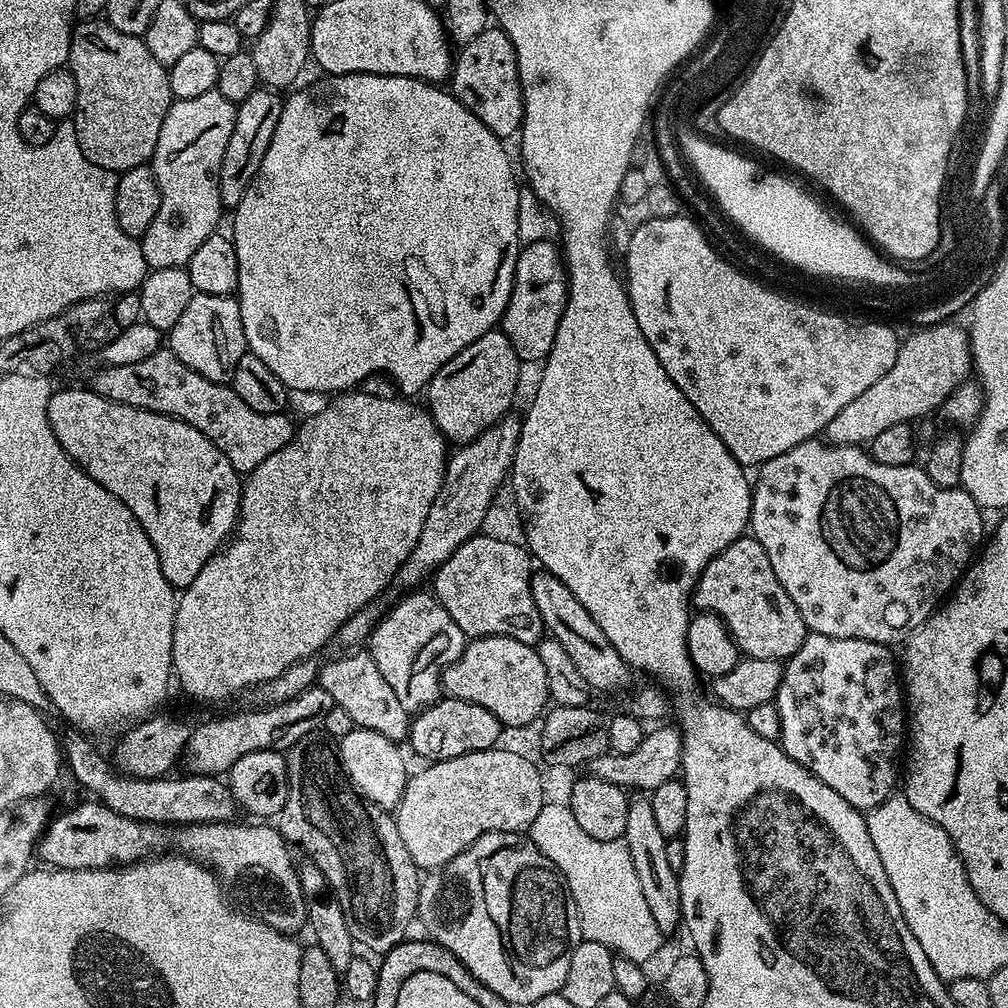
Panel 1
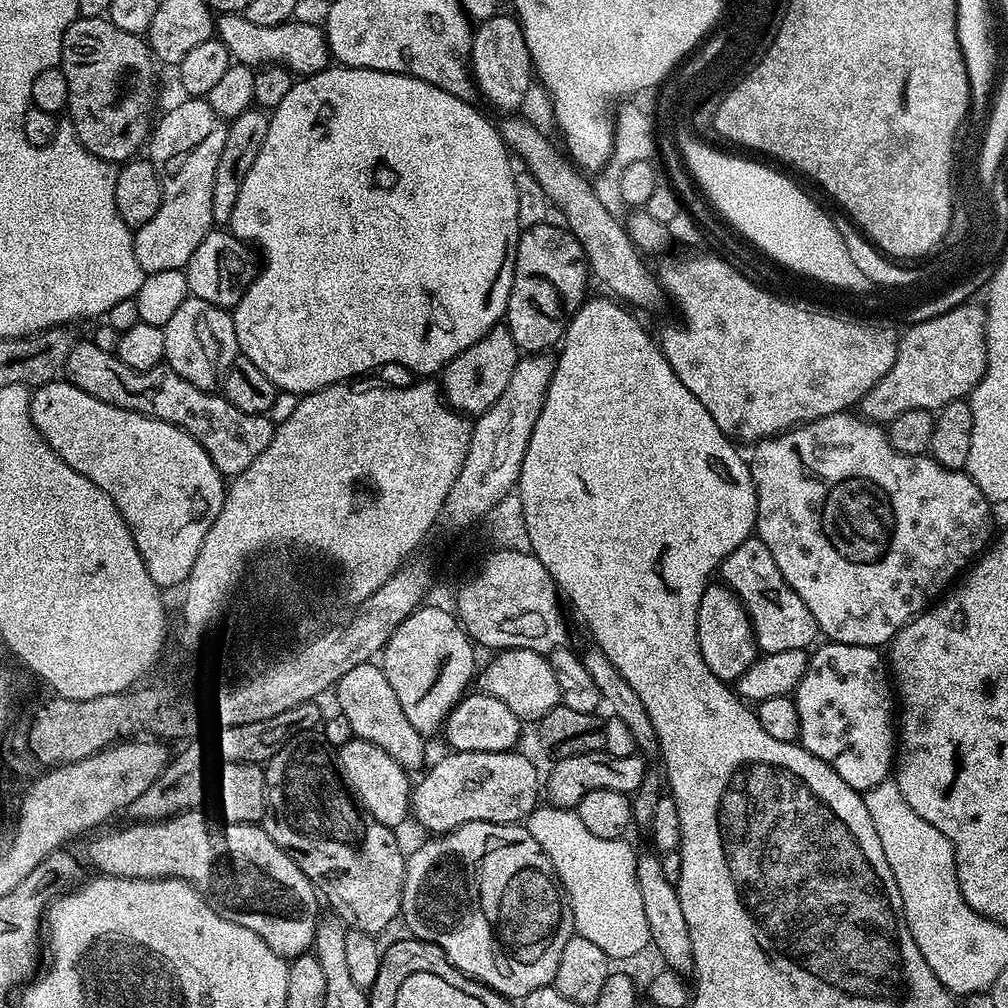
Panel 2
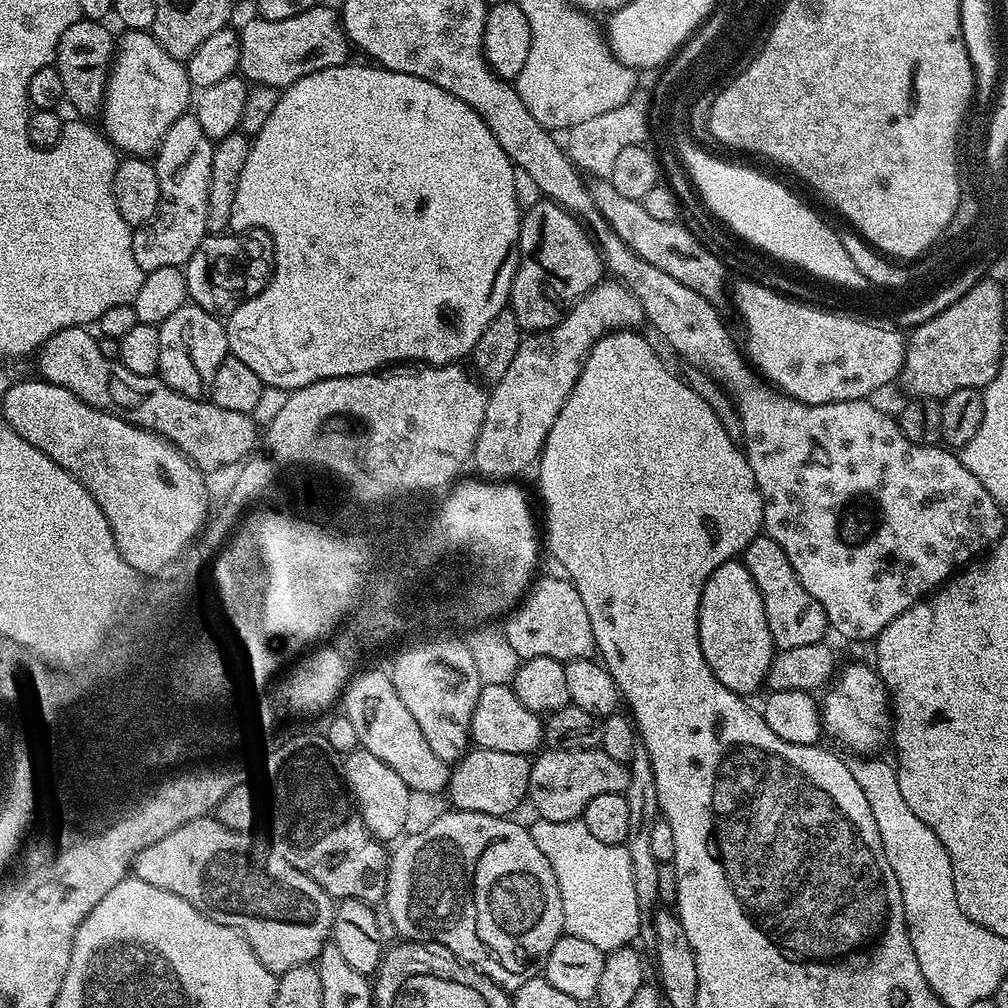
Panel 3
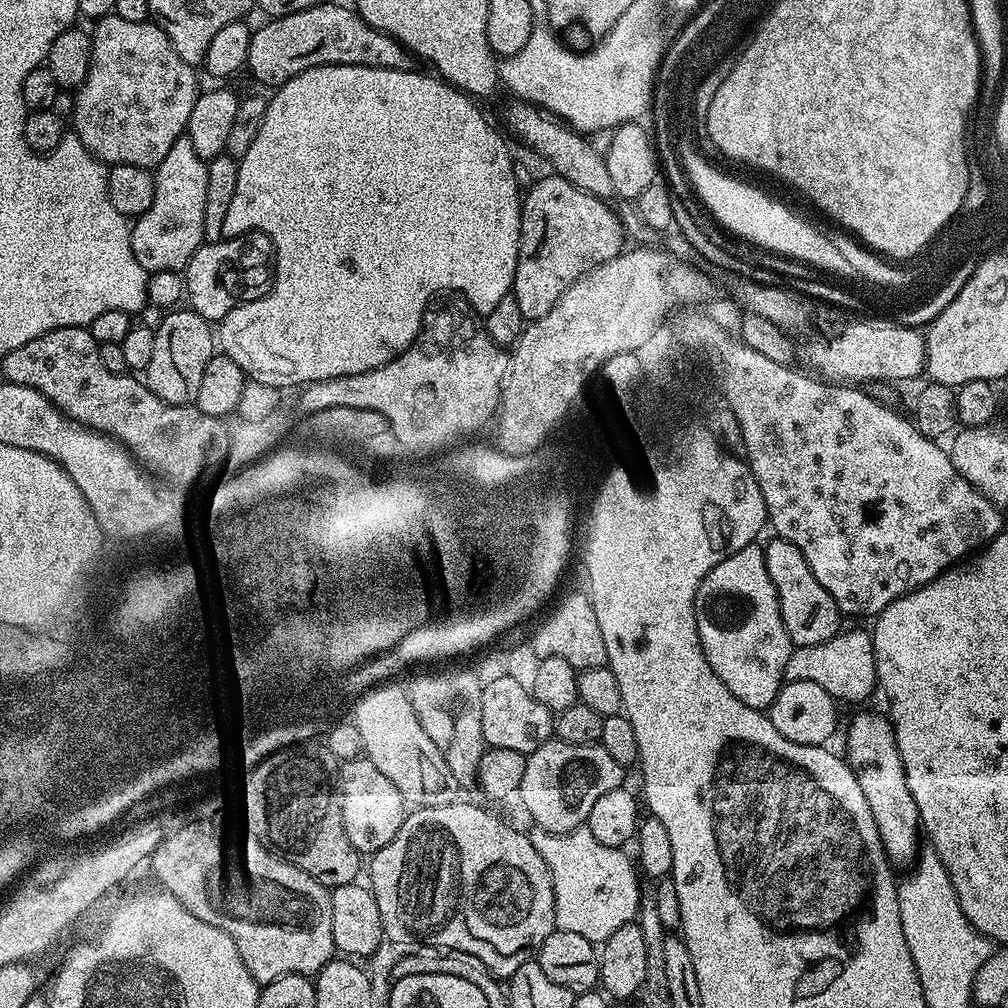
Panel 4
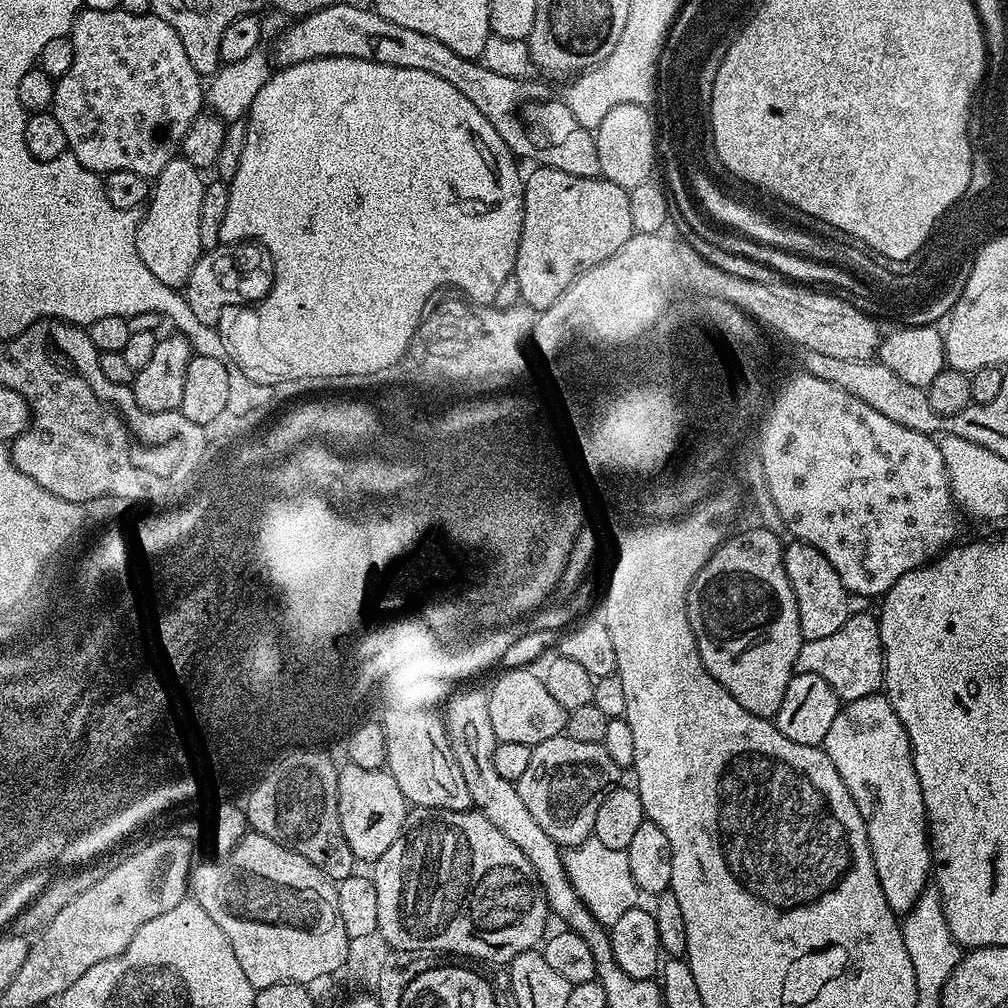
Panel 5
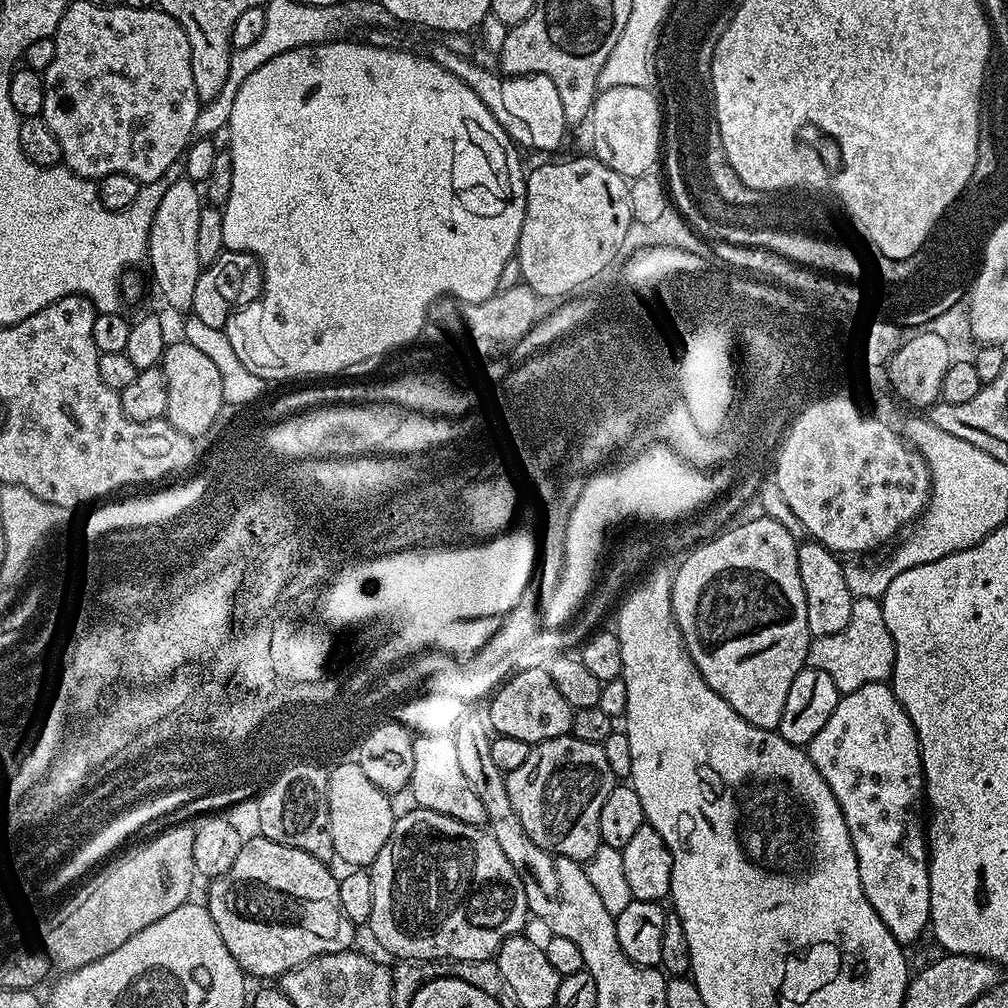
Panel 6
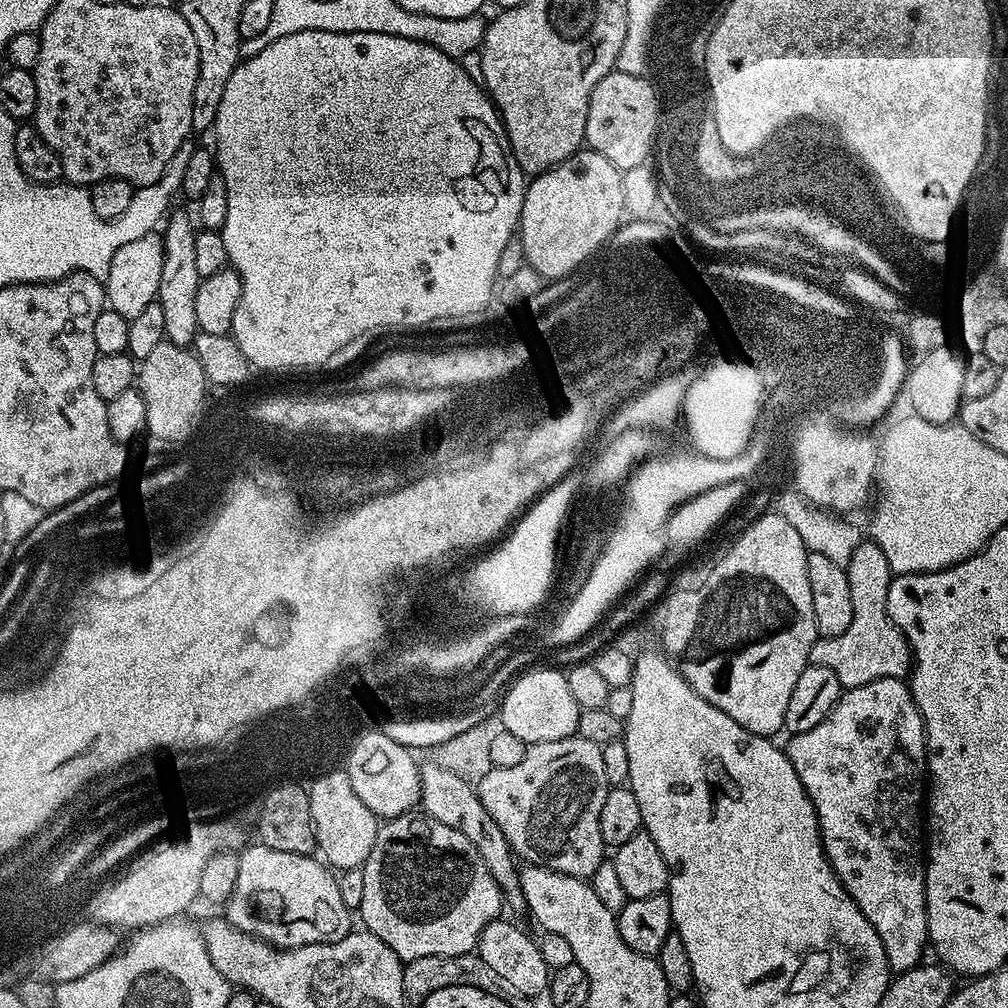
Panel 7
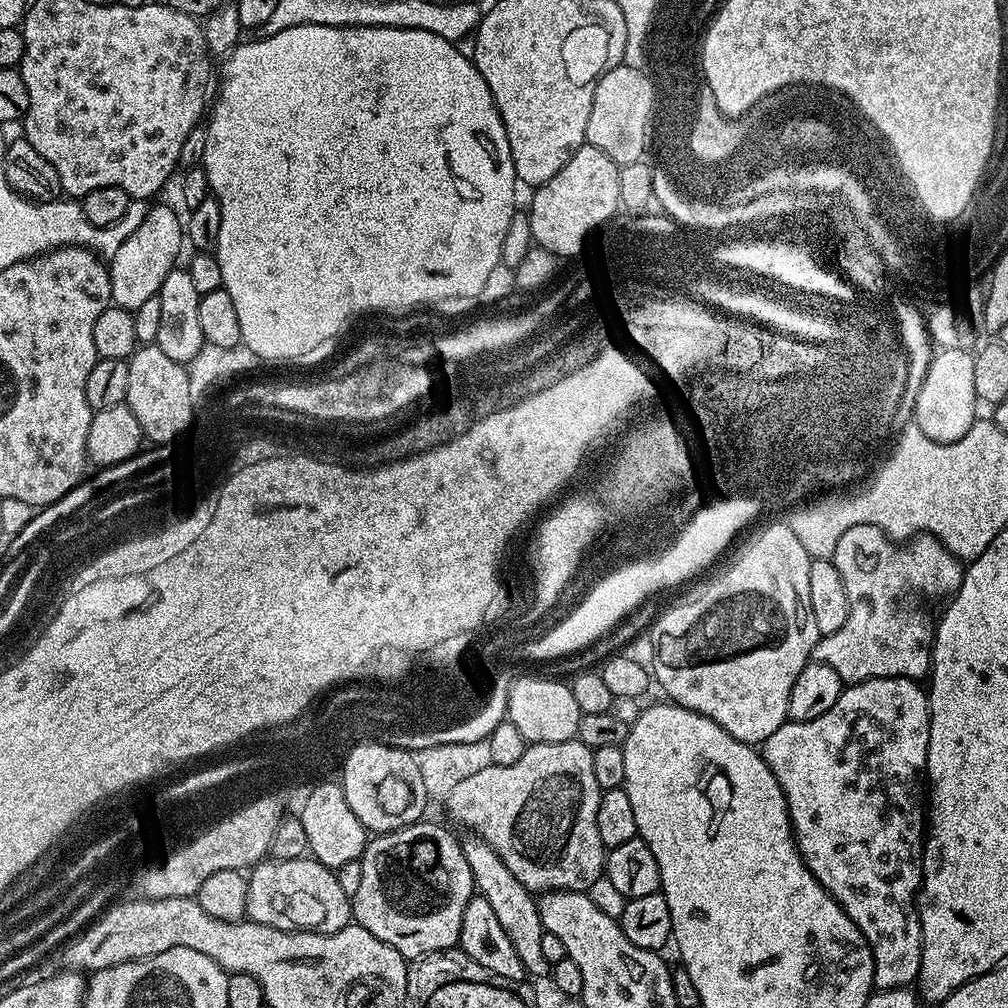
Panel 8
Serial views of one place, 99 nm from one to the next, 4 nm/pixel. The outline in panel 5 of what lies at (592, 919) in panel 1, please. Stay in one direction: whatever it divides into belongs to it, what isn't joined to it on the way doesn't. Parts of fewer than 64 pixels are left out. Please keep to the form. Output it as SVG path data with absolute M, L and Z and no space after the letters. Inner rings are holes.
M589 838L563 853L564 869L572 883L572 889L602 925L610 926L626 914L626 910L637 907L638 889L630 874L628 853L610 850L595 838Z

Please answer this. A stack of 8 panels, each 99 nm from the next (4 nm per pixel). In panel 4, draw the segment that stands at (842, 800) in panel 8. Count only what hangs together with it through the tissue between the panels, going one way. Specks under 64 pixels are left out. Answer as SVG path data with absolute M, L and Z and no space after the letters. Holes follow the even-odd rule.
M876 712L858 713L848 728L846 759L858 778L858 786L862 786L862 794L866 794L866 802L870 802L870 814L874 814L884 853L893 865L911 865L921 847L920 840L922 844L922 825L914 794L910 794L910 786L906 783L906 770L898 754L891 719Z

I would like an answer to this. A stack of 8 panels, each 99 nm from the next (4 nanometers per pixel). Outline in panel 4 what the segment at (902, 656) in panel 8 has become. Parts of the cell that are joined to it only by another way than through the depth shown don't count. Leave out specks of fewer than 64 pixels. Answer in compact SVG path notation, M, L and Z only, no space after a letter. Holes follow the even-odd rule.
M860 628L841 630L834 638L822 642L818 646L793 647L790 662L786 662L785 681L818 682L822 690L826 690L837 702L849 700L856 704L864 700L872 691L877 691L876 659L874 658L874 642L871 631Z

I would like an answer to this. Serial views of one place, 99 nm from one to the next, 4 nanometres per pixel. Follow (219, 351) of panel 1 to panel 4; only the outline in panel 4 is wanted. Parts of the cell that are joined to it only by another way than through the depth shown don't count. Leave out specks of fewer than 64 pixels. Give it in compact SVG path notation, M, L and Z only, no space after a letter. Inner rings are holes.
M172 310L155 329L154 355L146 369L146 383L150 391L158 394L168 404L195 405L198 390L202 387L202 376L214 355L214 328L197 312Z

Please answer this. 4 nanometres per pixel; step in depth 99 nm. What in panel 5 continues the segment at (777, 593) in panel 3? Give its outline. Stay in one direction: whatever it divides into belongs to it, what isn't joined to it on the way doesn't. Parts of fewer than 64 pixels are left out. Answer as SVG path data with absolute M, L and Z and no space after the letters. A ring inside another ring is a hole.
M792 538L783 545L784 569L786 578L790 578L790 586L794 590L794 598L798 602L798 622L805 640L827 638L835 634L850 615L850 594L846 586L842 586L842 578L838 578L838 570L826 562L822 553L806 542Z

